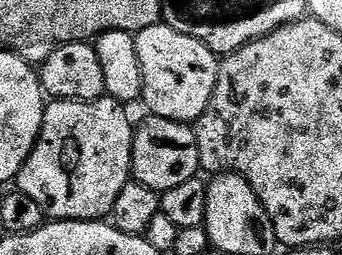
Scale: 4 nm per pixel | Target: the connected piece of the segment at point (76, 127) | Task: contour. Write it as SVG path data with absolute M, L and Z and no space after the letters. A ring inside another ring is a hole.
M105 95L100 100L51 100L43 110L43 125L37 142L17 177L18 191L33 198L52 221L98 220L110 217L117 194L132 179L131 147L135 128L127 117L128 109Z

